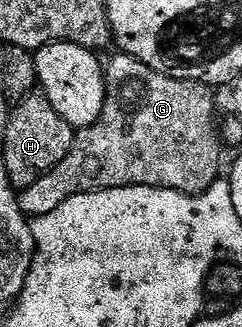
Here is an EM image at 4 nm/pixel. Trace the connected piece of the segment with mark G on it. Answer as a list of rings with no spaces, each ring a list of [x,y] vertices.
[[[117,53],[110,63],[104,64],[105,69],[105,104],[103,105],[103,113],[99,117],[99,121],[95,121],[95,125],[80,128],[74,134],[73,144],[71,145],[71,153],[67,153],[67,157],[63,157],[63,161],[59,161],[59,165],[55,165],[55,169],[46,171],[35,182],[20,192],[21,212],[33,219],[43,217],[47,213],[59,209],[59,205],[63,205],[63,201],[67,201],[76,195],[83,193],[91,193],[92,191],[106,191],[107,189],[115,189],[116,187],[158,187],[159,189],[171,189],[179,193],[187,193],[188,195],[201,195],[207,189],[211,189],[211,185],[222,178],[223,167],[221,171],[221,151],[223,152],[223,140],[221,138],[221,129],[219,126],[219,118],[213,112],[213,94],[210,88],[204,83],[192,83],[186,79],[176,79],[175,77],[167,77],[163,73],[155,73],[155,69],[151,69],[147,65],[143,65],[143,61],[139,61],[135,57],[124,53]]]

